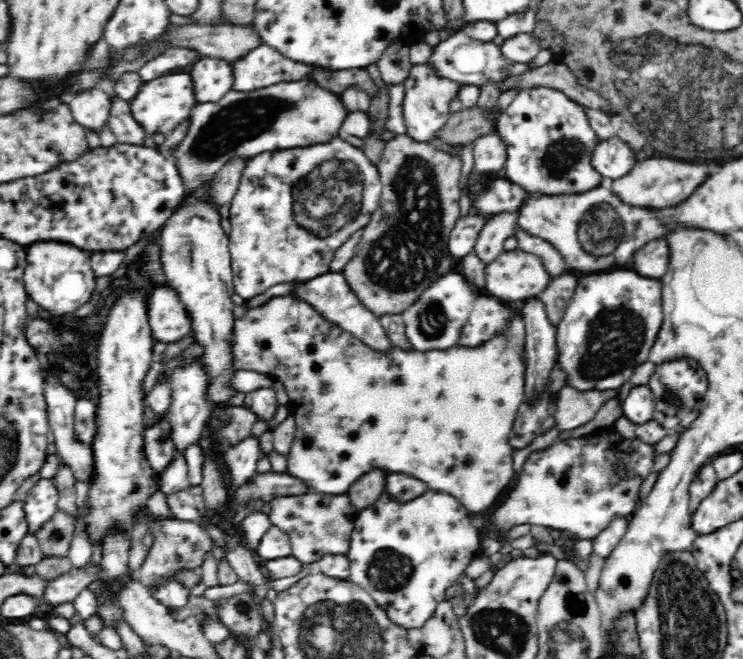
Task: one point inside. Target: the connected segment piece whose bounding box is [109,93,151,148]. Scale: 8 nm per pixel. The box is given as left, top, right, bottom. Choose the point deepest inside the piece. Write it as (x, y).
(127, 130)

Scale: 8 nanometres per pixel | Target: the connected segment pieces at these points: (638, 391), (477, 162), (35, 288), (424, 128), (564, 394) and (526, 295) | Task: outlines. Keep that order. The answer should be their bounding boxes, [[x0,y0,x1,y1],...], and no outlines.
[[623,385,654,425],[474,133,506,174],[24,242,96,316],[402,61,466,143],[556,384,619,431],[484,248,551,301]]

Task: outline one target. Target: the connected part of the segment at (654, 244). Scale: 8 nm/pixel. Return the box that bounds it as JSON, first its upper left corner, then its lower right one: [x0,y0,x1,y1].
[634,239,670,279]

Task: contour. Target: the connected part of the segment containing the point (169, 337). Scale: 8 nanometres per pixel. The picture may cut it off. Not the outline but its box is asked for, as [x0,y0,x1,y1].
[146,285,190,344]

